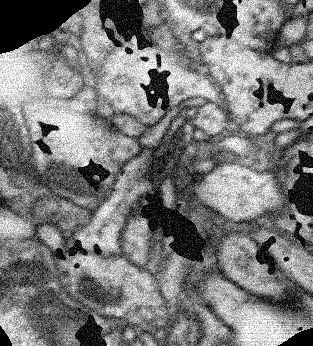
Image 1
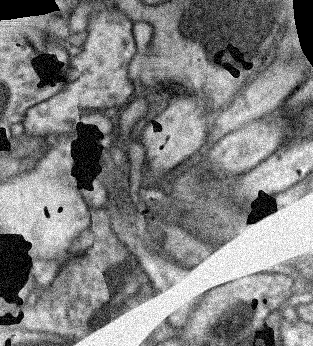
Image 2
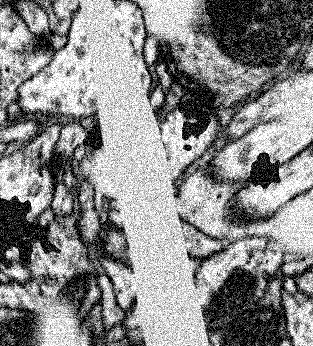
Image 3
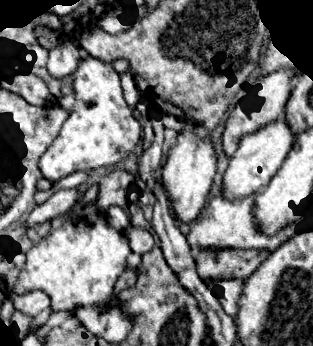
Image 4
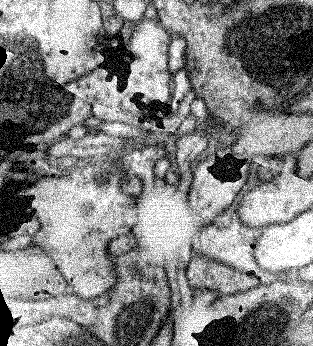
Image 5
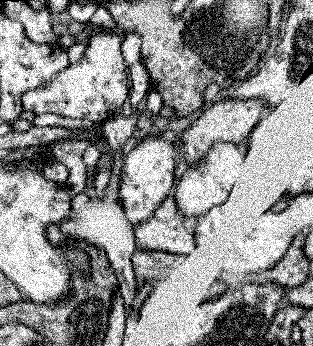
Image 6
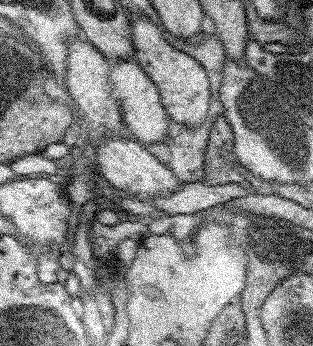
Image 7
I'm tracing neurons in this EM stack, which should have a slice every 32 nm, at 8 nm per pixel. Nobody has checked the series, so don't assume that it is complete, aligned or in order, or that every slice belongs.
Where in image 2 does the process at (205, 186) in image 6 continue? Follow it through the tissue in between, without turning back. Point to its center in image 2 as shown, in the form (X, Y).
(243, 150)

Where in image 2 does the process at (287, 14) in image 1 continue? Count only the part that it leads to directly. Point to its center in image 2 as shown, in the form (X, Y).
(37, 38)

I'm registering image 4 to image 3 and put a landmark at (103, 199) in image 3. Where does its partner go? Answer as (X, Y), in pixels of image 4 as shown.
(181, 220)

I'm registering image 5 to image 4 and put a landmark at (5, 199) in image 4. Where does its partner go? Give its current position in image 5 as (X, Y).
(47, 118)

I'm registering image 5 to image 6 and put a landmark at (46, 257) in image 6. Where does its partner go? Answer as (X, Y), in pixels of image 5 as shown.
(105, 265)

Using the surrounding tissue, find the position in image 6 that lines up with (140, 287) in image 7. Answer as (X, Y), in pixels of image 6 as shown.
(14, 185)

